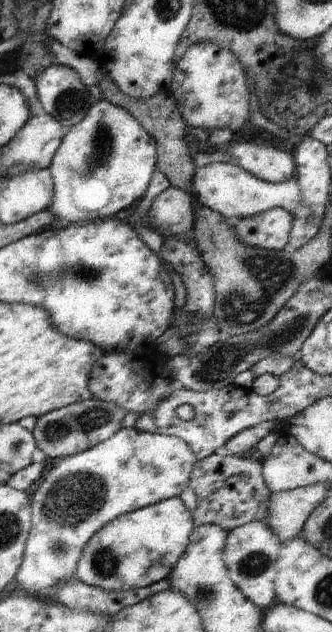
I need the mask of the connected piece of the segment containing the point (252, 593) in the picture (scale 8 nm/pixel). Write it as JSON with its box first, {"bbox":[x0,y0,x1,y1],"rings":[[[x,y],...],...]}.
{"bbox":[222,521,280,611],"rings":[[[253,521],[228,531],[228,540],[222,554],[229,580],[240,593],[259,610],[265,611],[274,605],[272,593],[272,564],[280,562],[280,540],[266,522]]]}

